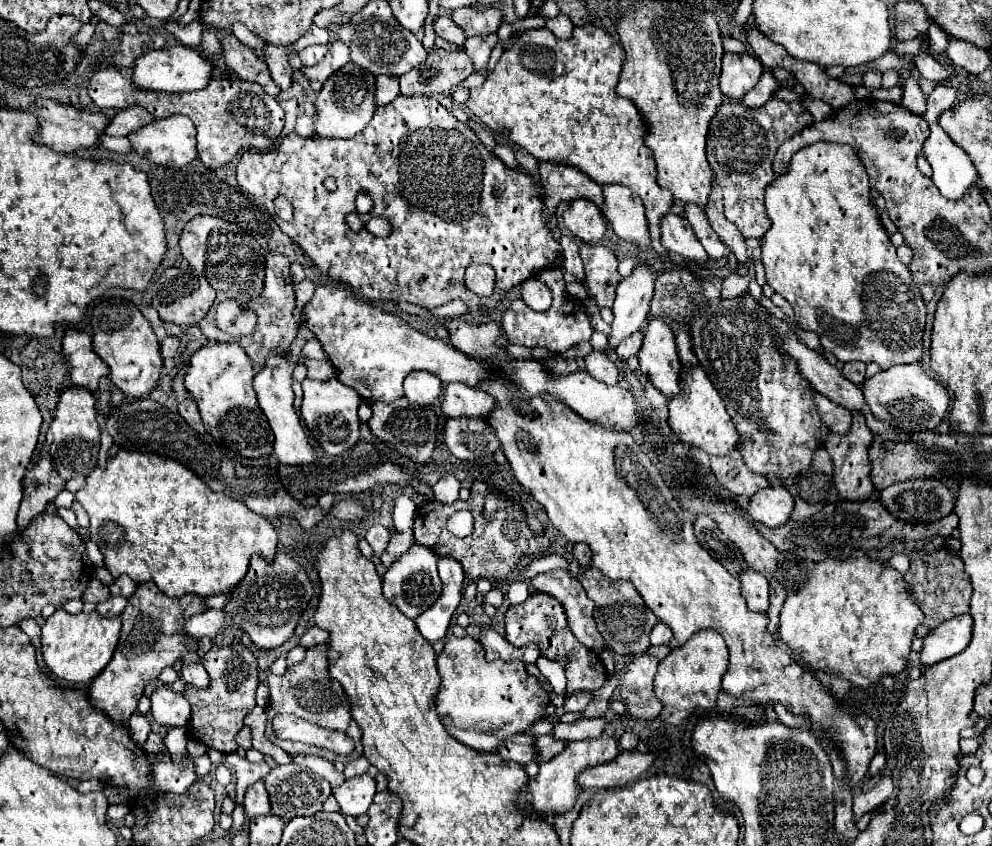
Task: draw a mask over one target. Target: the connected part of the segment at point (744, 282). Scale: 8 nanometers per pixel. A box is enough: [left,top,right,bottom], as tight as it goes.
[722,249,755,299]

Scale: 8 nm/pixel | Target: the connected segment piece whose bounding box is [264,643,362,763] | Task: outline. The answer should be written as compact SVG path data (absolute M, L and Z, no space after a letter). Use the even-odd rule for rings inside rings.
M320 643L320 645L314 645L306 651L306 657L302 663L298 665L292 665L286 669L286 673L282 677L274 677L270 675L264 683L268 685L270 689L270 703L268 703L268 720L266 724L265 735L278 747L282 747L286 753L290 755L316 755L316 757L324 757L328 761L332 761L332 753L326 751L326 749L318 749L318 747L312 747L312 745L304 745L301 742L294 742L289 740L280 739L274 729L272 729L272 719L278 715L278 713L290 713L290 715L296 715L304 721L310 721L310 723L316 723L318 727L324 727L324 729L336 729L336 731L344 731L348 737L352 737L356 749L348 755L348 757L342 757L344 763L350 763L354 759L358 759L362 755L362 735L360 735L360 727L356 725L356 721L352 719L350 715L350 701L342 689L342 685L334 679L330 679L330 673L328 673L328 653L330 653L330 645L328 643Z

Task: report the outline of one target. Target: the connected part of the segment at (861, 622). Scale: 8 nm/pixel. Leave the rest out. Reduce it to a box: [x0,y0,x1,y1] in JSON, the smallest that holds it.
[780,553,924,687]

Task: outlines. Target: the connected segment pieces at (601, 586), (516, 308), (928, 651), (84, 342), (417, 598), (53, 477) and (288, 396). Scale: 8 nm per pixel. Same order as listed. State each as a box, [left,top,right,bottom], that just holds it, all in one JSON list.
[[578,567,658,655],[502,267,594,353],[920,615,972,667],[62,331,108,391],[382,545,442,619],[18,455,64,529],[254,357,316,465]]

